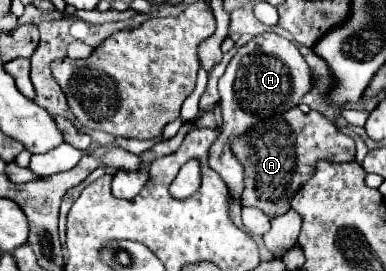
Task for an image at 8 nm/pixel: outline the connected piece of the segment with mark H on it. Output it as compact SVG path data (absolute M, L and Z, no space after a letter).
M266 32L262 36L256 36L246 46L238 48L236 56L228 64L224 76L220 78L218 90L220 90L220 110L222 110L222 126L220 134L210 146L208 152L208 164L228 186L228 192L232 198L240 200L244 190L244 170L240 168L238 160L234 160L228 144L232 138L240 136L256 120L264 120L268 116L276 116L280 112L286 112L288 108L298 106L300 98L310 92L314 86L314 72L306 64L304 56L298 52L298 48L286 40L280 38L274 32Z

